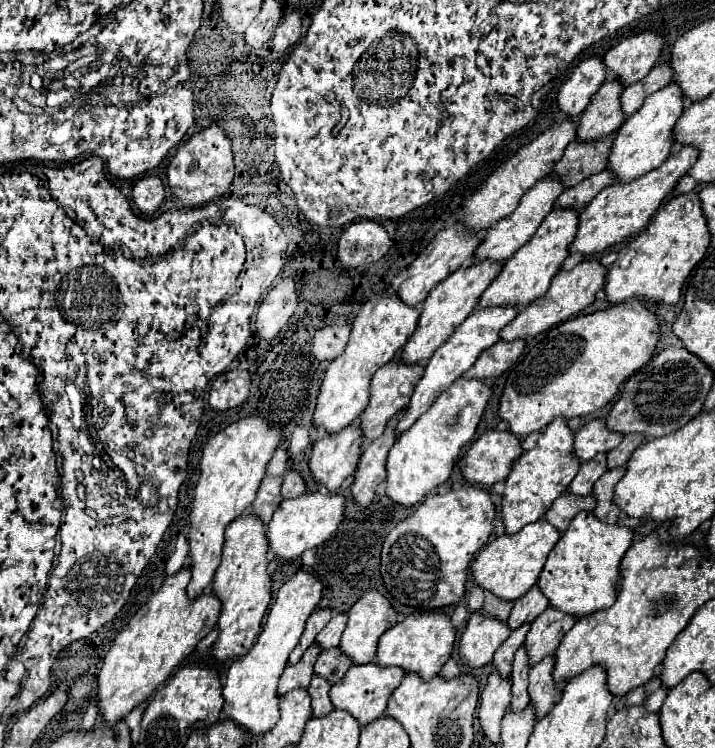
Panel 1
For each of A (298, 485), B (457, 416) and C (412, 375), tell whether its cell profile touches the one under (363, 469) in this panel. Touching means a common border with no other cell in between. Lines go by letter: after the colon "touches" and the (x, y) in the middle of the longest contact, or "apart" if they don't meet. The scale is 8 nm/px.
A: apart
B: touches (386, 460)
C: touches (382, 432)

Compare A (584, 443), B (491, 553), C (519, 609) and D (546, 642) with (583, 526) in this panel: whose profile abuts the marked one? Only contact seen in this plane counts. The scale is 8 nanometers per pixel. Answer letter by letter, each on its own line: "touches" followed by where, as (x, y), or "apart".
A: apart
B: touches (547, 557)
C: touches (543, 594)
D: touches (563, 612)

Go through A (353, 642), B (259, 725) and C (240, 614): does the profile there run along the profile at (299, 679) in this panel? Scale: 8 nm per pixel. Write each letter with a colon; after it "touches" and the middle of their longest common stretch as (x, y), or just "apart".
A: apart
B: touches (278, 680)
C: apart

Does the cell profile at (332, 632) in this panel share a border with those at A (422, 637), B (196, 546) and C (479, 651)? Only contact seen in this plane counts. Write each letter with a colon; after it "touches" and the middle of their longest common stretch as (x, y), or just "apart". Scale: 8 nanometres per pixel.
A: apart
B: apart
C: apart

